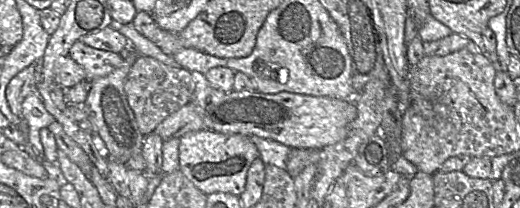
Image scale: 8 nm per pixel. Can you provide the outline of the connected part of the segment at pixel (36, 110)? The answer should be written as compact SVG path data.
M37 93L31 94L24 99L22 110L29 126L28 140L39 156L45 158L43 145L40 140L40 130L47 128L55 121L55 118L47 111L40 95Z

